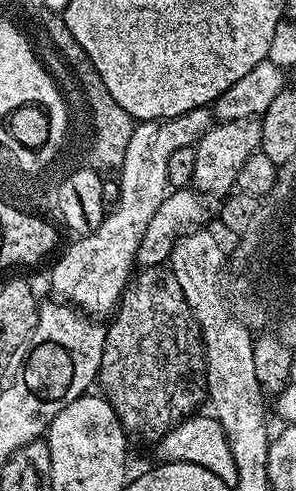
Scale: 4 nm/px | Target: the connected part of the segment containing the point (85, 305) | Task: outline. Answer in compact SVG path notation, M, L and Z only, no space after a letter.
M206 106L181 116L139 122L136 125L133 136L129 136L129 144L120 165L123 167L117 178L120 198L115 206L110 207L102 224L93 233L76 237L75 243L60 256L59 263L51 270L51 286L64 303L91 316L103 316L101 314L106 310L111 312L118 307L123 289L129 285L132 277L131 266L136 265L135 254L149 220L153 220L153 212L161 208L169 193L169 156L173 156L177 148L194 146L212 125L213 114Z

